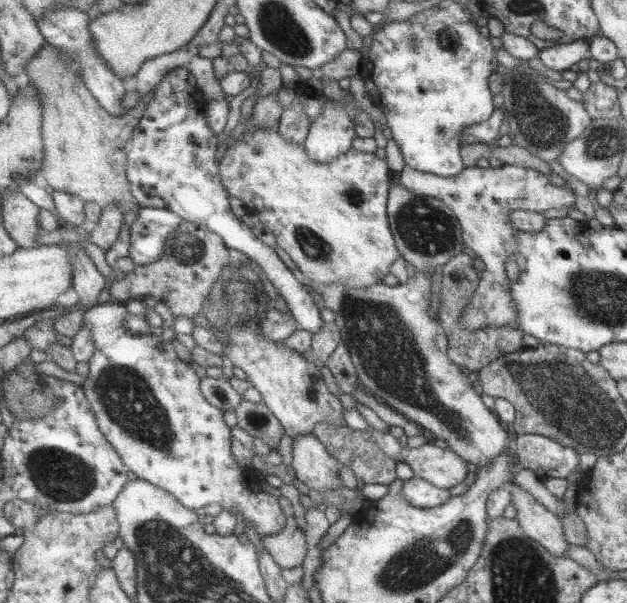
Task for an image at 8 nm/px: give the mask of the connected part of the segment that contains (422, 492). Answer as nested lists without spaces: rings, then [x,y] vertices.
[[[416,476],[402,482],[402,496],[420,508],[437,507],[450,498],[448,490],[435,487]]]

